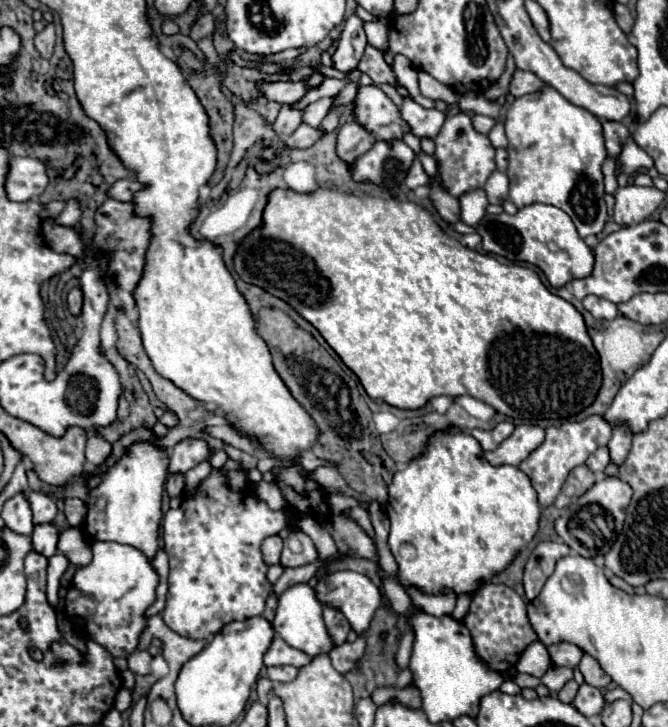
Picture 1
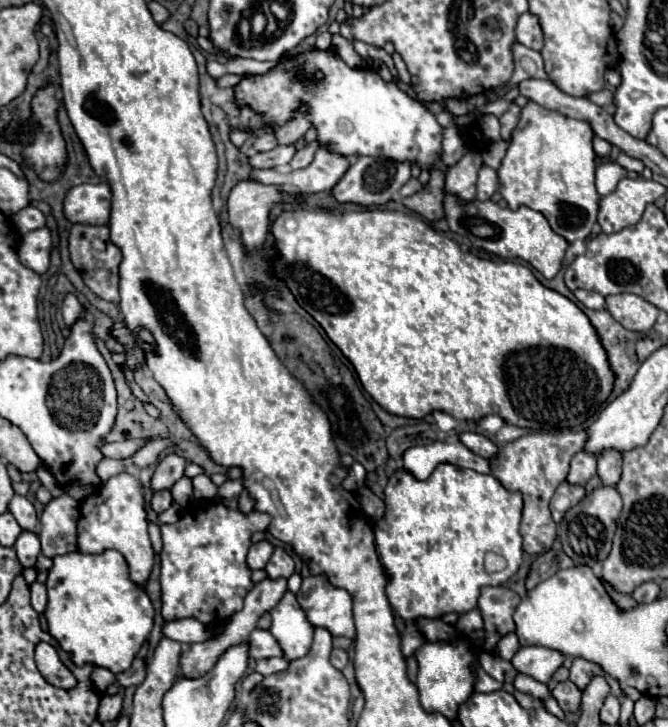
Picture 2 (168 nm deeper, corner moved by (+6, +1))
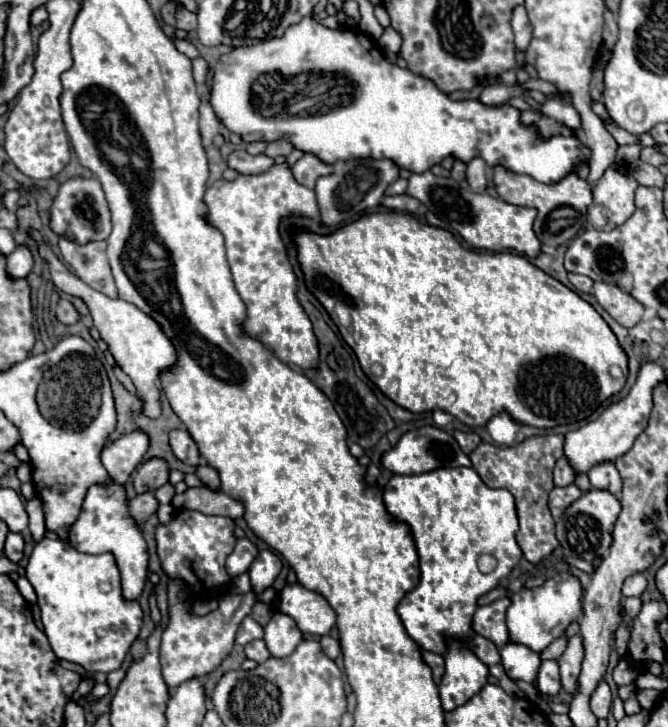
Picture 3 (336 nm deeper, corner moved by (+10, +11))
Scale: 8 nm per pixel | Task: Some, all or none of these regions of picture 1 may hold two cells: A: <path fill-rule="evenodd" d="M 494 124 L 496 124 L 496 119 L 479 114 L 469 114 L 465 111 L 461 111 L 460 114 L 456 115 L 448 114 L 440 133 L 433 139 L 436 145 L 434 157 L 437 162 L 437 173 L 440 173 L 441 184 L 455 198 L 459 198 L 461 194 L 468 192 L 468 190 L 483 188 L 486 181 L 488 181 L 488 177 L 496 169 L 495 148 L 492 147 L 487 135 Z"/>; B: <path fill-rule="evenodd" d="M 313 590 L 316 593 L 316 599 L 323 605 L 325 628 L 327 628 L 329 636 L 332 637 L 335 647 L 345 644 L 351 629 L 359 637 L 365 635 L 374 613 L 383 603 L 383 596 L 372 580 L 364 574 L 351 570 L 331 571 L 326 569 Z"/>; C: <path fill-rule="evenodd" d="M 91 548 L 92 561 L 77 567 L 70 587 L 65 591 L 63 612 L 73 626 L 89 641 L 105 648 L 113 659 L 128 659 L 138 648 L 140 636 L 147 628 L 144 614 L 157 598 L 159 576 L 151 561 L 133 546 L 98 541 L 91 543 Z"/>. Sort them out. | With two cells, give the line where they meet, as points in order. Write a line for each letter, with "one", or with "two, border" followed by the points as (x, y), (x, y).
A: two, border (471, 114), (472, 126), (486, 135)
B: two, border (323, 607), (334, 607), (347, 620), (350, 629)
C: one

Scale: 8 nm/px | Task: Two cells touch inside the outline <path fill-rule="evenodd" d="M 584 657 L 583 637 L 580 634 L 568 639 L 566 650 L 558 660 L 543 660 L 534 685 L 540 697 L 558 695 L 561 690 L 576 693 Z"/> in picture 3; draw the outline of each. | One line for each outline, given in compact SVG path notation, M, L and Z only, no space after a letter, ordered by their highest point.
M580 634L568 639L566 650L557 660L562 690L570 693L578 691L578 678L584 657L583 637Z
M543 660L534 685L539 690L540 697L552 697L561 692L560 672L557 660Z

